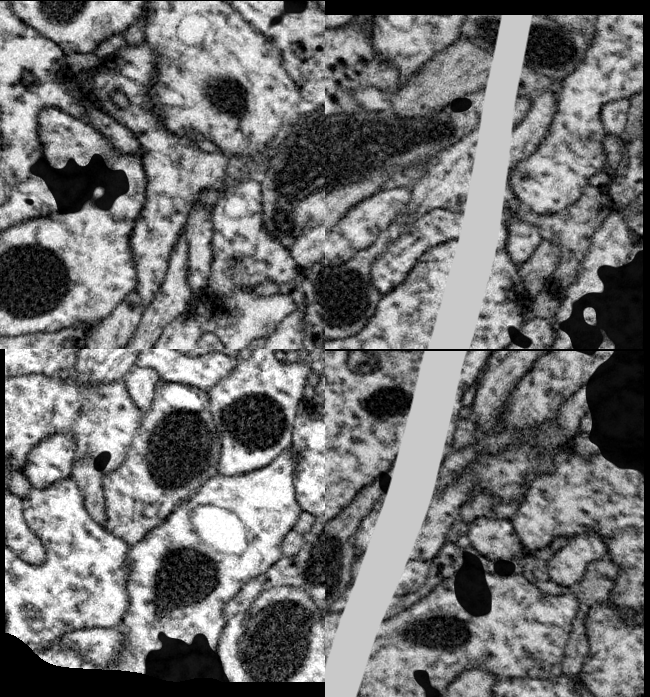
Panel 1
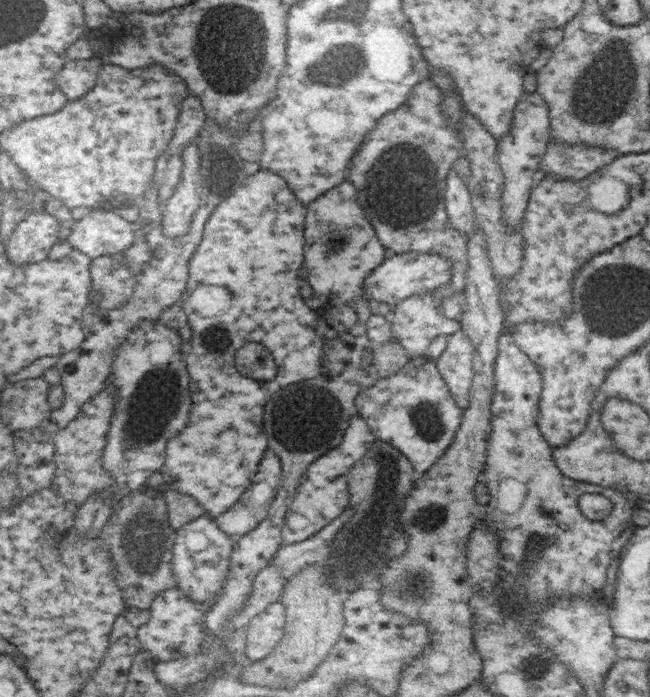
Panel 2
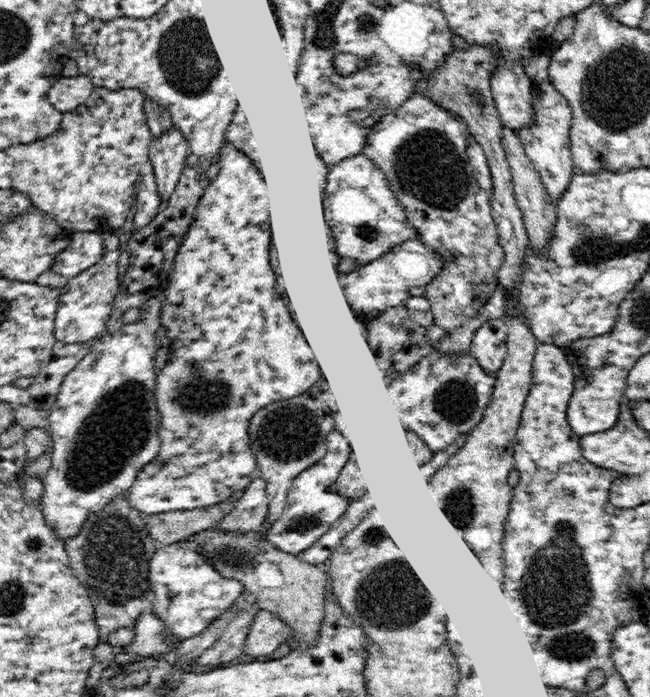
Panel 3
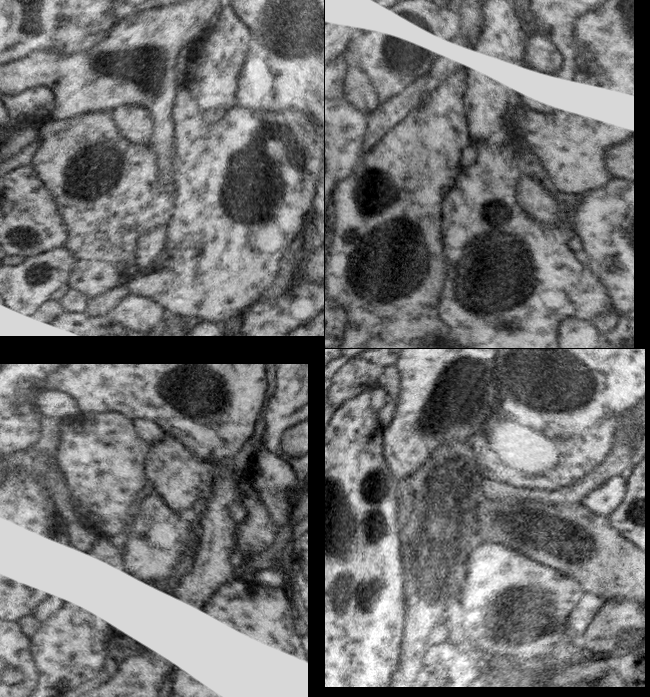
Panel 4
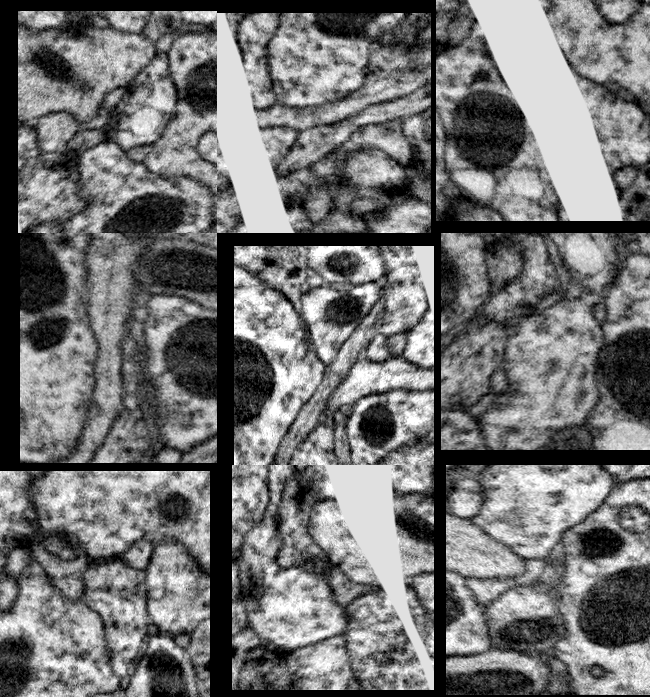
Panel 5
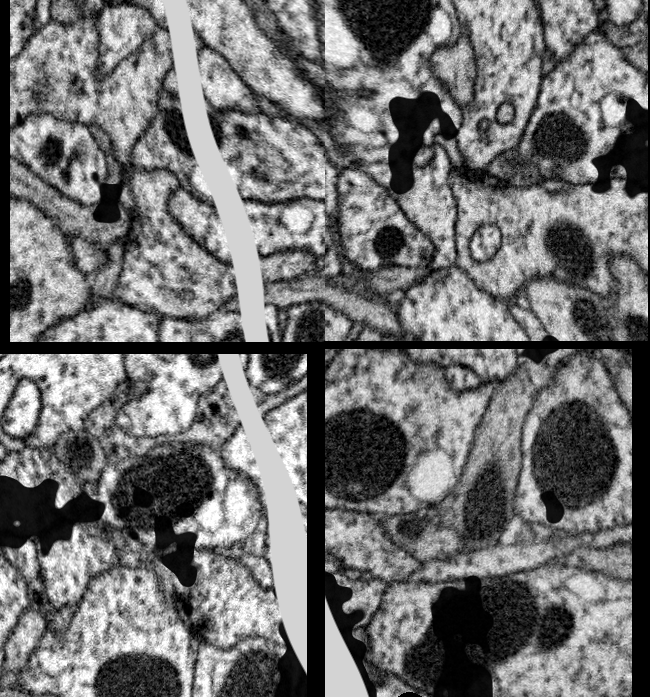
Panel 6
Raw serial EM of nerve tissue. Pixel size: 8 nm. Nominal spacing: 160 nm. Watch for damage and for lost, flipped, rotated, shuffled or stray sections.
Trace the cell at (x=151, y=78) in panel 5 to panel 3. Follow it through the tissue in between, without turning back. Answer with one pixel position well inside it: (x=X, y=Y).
(x=548, y=150)

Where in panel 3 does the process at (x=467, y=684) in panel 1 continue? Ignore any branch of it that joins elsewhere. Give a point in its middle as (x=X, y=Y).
(x=67, y=94)

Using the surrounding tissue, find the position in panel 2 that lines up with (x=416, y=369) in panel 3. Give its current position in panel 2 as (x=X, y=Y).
(x=382, y=383)

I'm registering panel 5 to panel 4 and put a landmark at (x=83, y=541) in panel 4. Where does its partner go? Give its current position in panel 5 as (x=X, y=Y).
(x=94, y=694)

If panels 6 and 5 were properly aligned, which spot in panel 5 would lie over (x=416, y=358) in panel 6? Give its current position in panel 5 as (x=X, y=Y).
(x=296, y=447)

